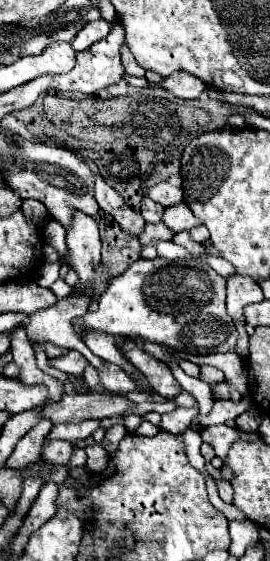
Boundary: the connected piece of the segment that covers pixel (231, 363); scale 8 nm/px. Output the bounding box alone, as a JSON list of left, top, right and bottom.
[169,350,247,394]

